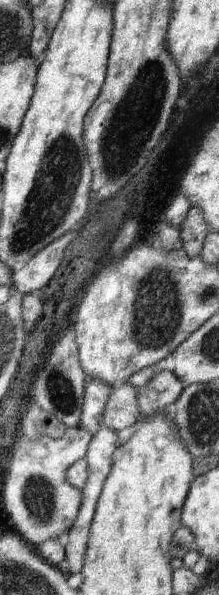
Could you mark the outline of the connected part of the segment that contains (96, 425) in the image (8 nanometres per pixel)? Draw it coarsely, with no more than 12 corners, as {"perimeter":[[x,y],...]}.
{"perimeter":[[85,376],[80,423],[93,437],[111,391]]}

